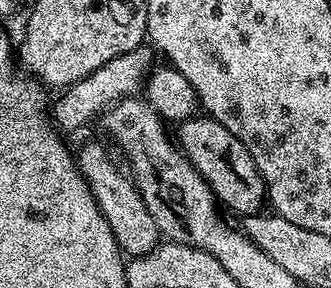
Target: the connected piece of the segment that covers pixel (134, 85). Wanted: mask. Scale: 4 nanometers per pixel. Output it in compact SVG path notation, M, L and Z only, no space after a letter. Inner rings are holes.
M141 45L135 47L130 53L122 53L122 57L114 57L114 61L106 61L102 69L90 73L82 81L73 83L53 102L50 107L50 114L59 130L76 131L79 127L84 127L92 118L101 114L105 105L119 100L121 97L136 97L144 90L144 84L148 82L149 75L154 70L152 63L154 51L151 46ZM104 103L104 104L103 104ZM101 106L101 107L100 107Z

